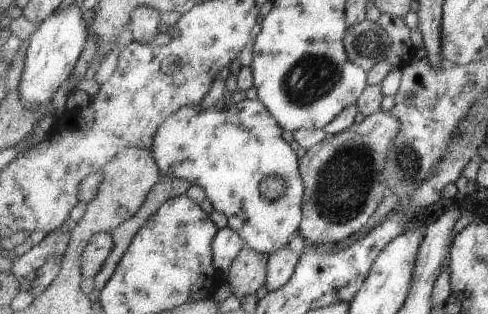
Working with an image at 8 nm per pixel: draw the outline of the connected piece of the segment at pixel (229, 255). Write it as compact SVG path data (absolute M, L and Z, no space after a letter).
M229 226L220 229L215 236L213 243L214 266L227 275L234 259L242 252L246 246L244 240L238 232L232 230Z

